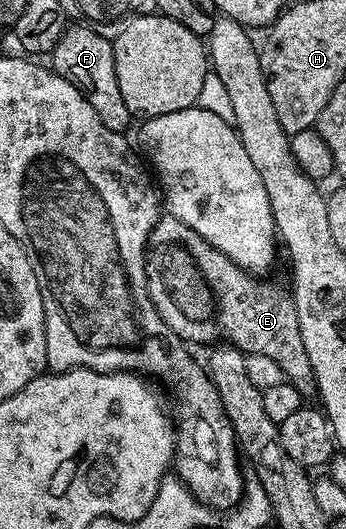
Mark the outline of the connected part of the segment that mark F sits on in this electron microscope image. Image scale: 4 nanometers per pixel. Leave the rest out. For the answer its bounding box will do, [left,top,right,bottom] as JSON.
[51,24,135,135]

